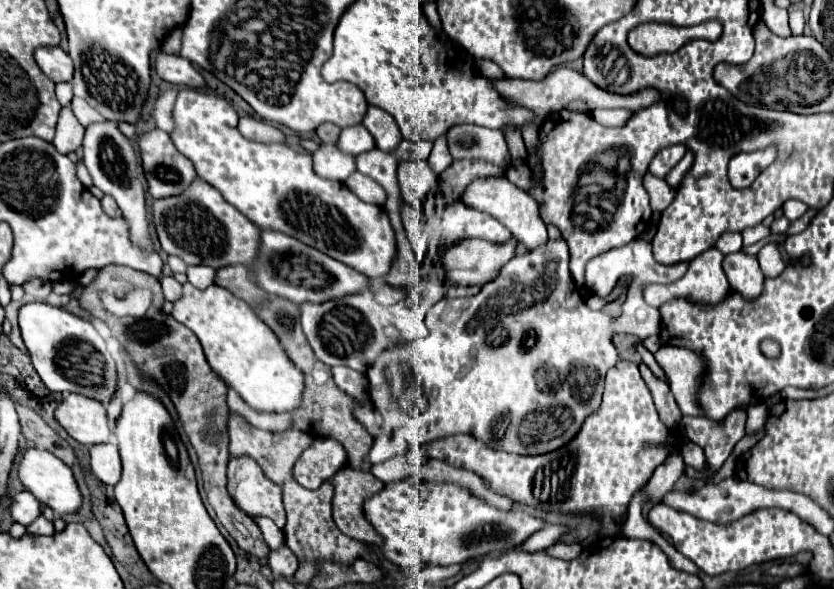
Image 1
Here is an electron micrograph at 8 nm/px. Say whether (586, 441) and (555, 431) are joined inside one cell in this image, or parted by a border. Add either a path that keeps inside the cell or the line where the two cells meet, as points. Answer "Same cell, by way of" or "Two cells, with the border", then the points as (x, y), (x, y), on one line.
Two cells, with the border (524, 455), (545, 455), (567, 445), (570, 441), (574, 440), (574, 437), (578, 436), (584, 421), (590, 415), (597, 413), (602, 405)

